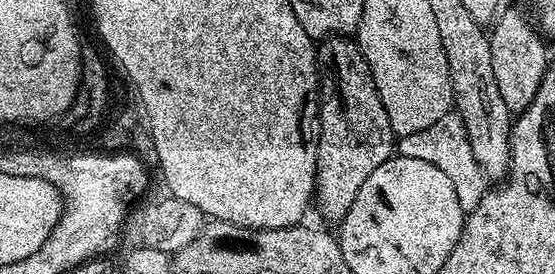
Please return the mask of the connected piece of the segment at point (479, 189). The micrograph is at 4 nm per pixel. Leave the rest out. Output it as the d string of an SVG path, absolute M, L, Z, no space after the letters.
M450 113L439 117L435 125L427 125L427 129L419 129L419 133L407 133L400 136L395 143L396 154L403 157L415 157L415 161L427 161L427 165L435 165L451 181L455 189L455 197L459 197L461 210L468 213L483 201L487 190L487 180L483 169L479 169L479 161L475 161L475 153L471 153L471 141L467 137L467 129L461 116Z

